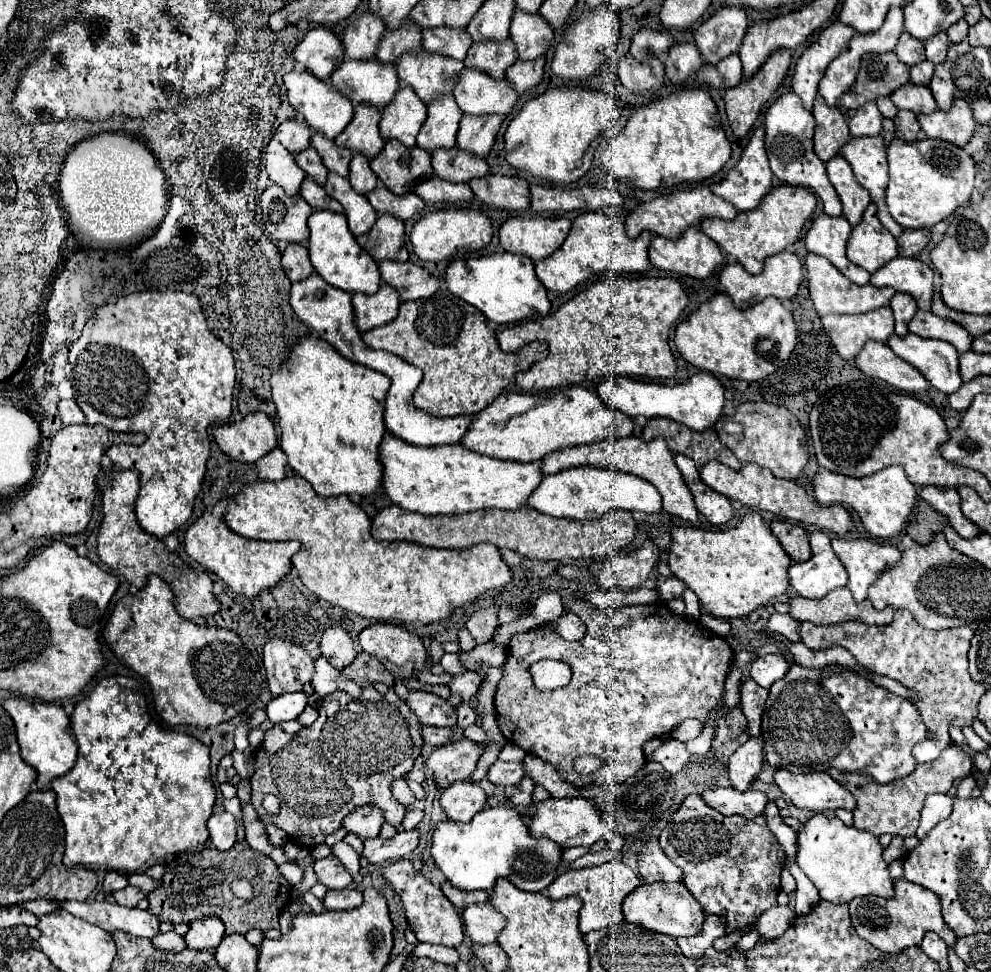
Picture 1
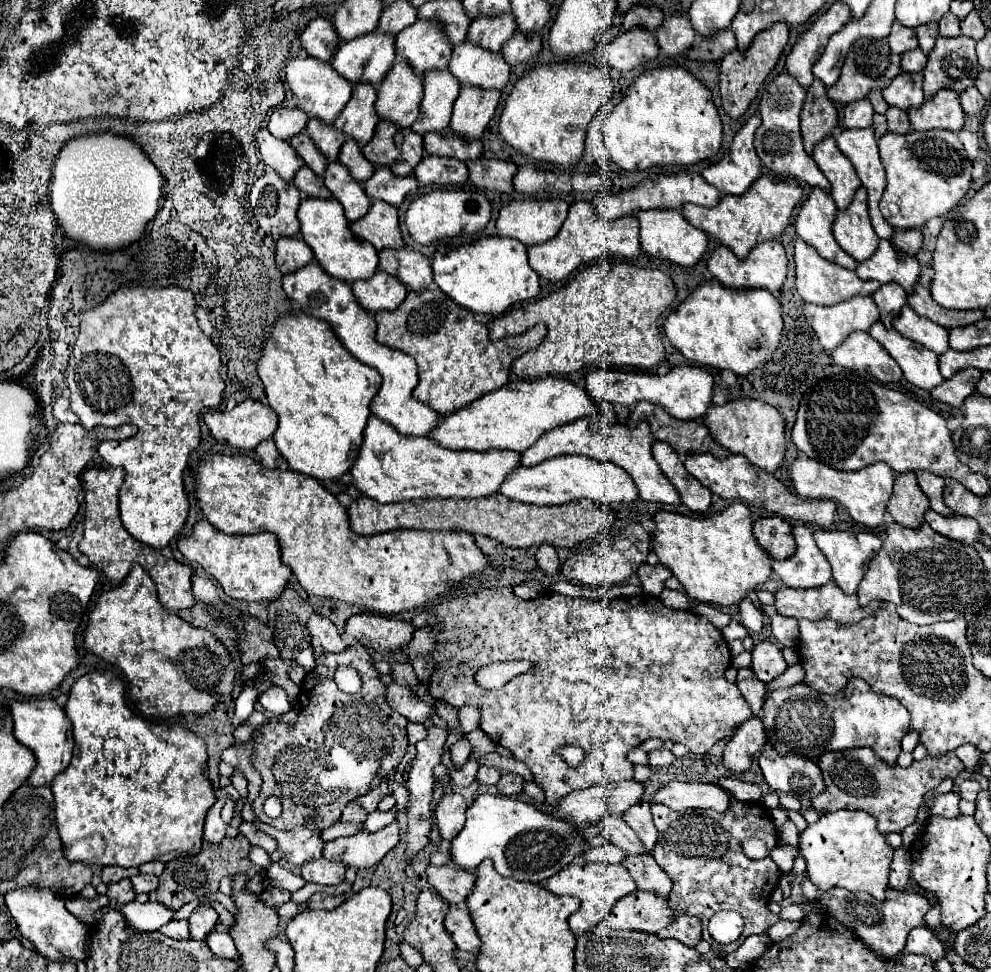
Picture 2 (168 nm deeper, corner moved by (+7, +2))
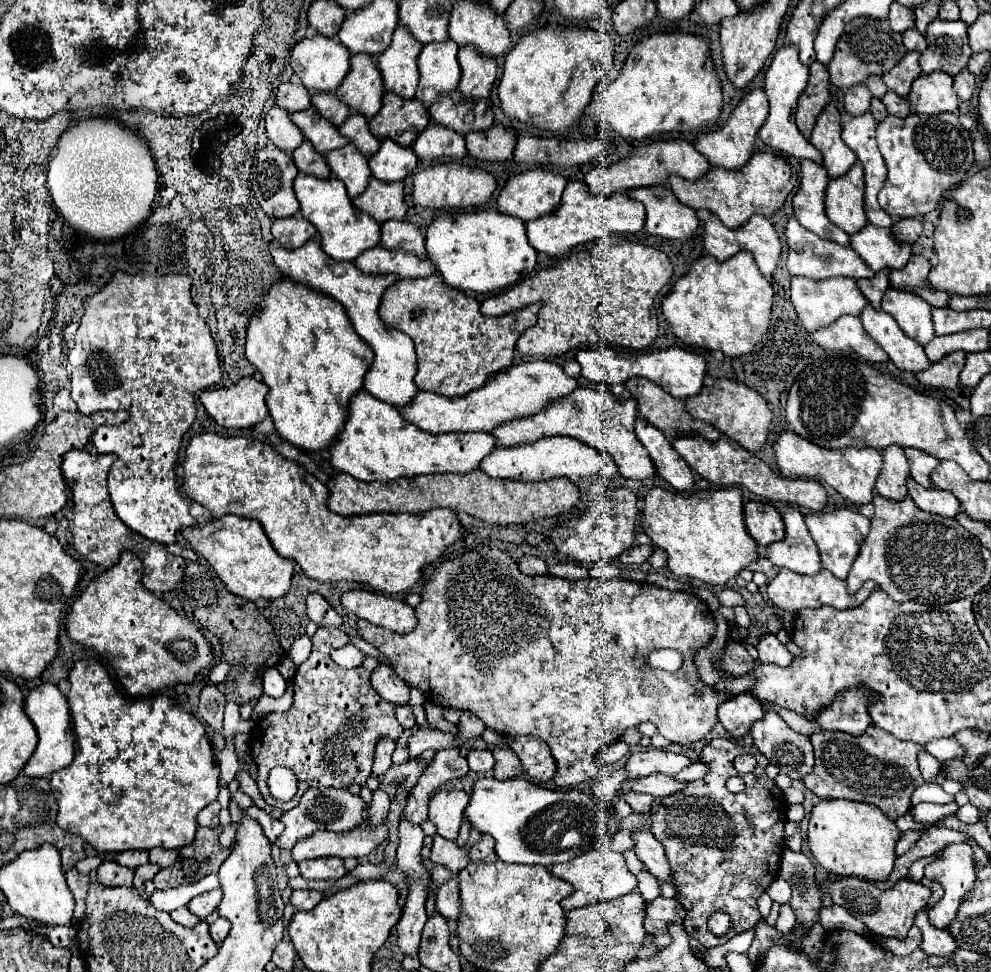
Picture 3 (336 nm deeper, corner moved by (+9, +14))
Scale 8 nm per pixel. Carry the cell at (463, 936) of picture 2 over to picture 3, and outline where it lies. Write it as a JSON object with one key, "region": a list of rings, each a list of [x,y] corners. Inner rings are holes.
{"region":[[[450,878],[446,880],[438,892],[436,892],[436,910],[448,918],[458,922],[460,916],[460,890],[458,890],[458,878]]]}

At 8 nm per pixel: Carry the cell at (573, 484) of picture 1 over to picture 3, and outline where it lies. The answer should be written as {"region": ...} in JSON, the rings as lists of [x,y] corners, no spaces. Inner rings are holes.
{"region":[[[550,436],[516,448],[496,448],[490,456],[486,456],[486,460],[482,460],[480,466],[482,472],[486,472],[490,478],[508,478],[522,482],[540,482],[552,478],[568,478],[572,482],[578,482],[580,478],[590,478],[590,476],[604,479],[618,476],[618,466],[608,454],[592,450],[590,446],[568,436],[554,436],[554,438]]]}

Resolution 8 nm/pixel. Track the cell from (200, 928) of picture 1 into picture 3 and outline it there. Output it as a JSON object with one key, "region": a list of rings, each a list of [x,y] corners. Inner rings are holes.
{"region":[[[216,888],[216,890],[210,890],[206,894],[200,894],[200,896],[192,898],[190,904],[188,904],[188,910],[192,914],[196,914],[198,918],[206,920],[206,916],[216,910],[216,906],[220,904],[220,900],[222,900],[222,890]]]}

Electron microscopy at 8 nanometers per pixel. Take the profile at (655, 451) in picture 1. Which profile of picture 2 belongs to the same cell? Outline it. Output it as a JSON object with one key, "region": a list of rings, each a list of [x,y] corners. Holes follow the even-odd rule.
{"region":[[[604,404],[598,414],[586,416],[582,420],[574,420],[572,424],[564,424],[560,428],[552,428],[548,432],[544,432],[544,436],[540,436],[540,440],[536,440],[536,444],[532,444],[532,448],[528,448],[526,452],[520,454],[520,462],[522,466],[536,466],[542,460],[554,458],[554,456],[562,456],[562,454],[582,454],[588,458],[596,458],[596,460],[604,460],[604,462],[612,462],[620,468],[624,468],[636,488],[638,488],[638,496],[640,500],[646,502],[662,502],[662,504],[680,504],[680,496],[676,492],[676,488],[672,488],[670,480],[666,480],[666,476],[662,476],[660,466],[656,464],[656,460],[652,458],[652,444],[654,438],[650,434],[648,422],[638,422],[634,428],[628,428],[624,424],[612,424],[608,426],[602,419],[602,415],[610,412],[612,404]]]}

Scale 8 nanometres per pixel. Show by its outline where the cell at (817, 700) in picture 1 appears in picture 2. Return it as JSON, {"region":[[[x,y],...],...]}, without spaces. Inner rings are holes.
{"region":[[[852,678],[836,696],[824,696],[806,684],[774,690],[764,700],[762,722],[766,726],[768,744],[780,752],[800,752],[802,756],[818,760],[824,752],[868,746],[882,756],[882,760],[894,764],[902,750],[902,736],[908,728],[908,710],[898,700],[872,692],[862,678]]]}

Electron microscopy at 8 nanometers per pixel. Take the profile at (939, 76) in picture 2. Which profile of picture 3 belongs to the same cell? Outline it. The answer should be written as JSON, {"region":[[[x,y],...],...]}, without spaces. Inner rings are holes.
{"region":[[[936,18],[926,30],[928,48],[920,56],[922,74],[942,70],[956,76],[960,70],[964,70],[972,56],[966,30],[968,24],[962,20],[946,22]]]}

